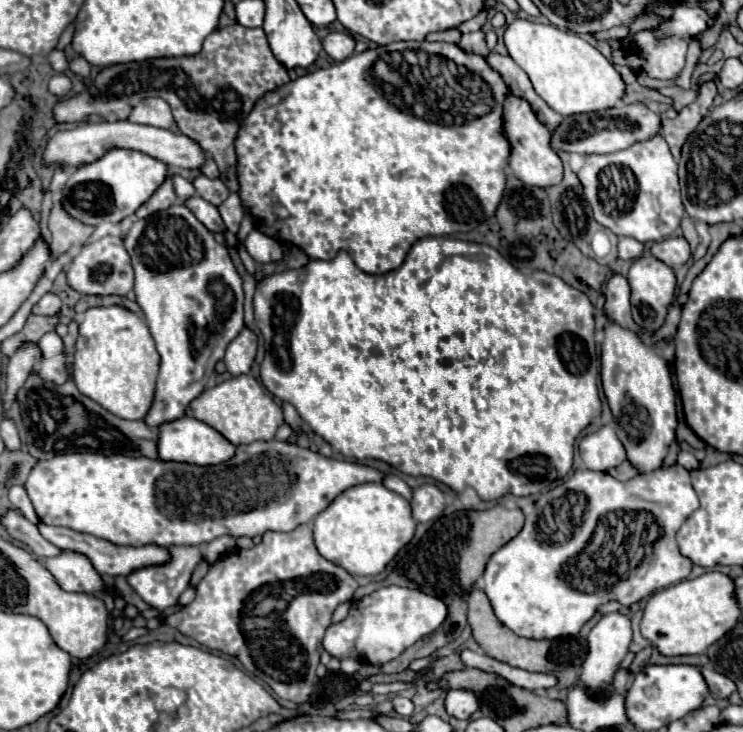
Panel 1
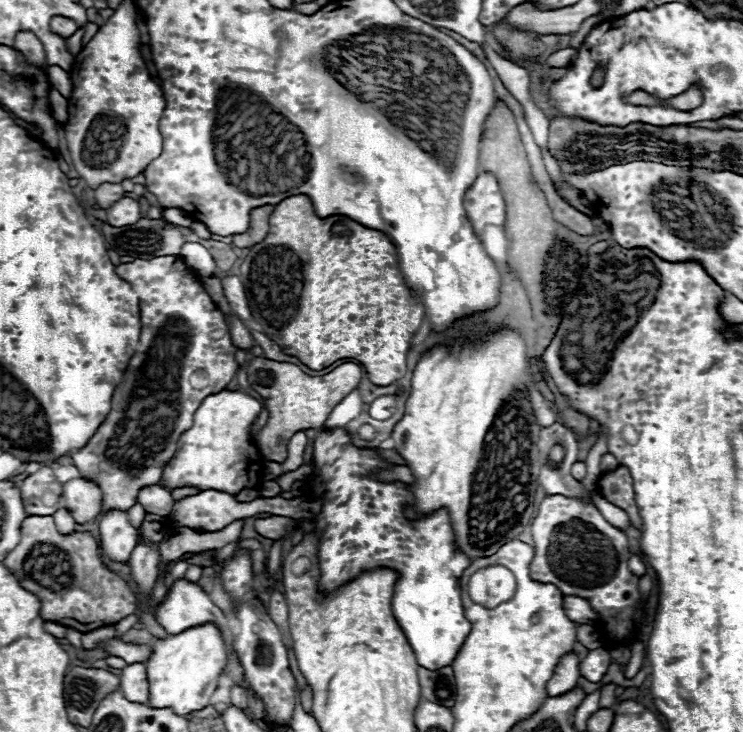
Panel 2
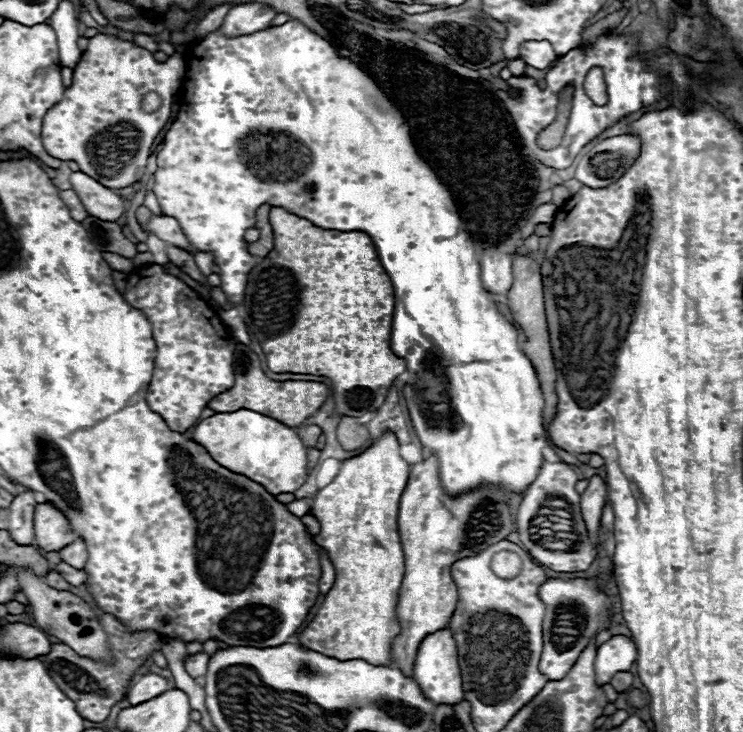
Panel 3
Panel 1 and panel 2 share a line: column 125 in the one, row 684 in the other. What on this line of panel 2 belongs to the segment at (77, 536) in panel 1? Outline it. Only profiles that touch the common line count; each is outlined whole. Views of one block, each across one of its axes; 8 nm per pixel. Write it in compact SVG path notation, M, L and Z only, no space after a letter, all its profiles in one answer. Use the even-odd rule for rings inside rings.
M570 652L568 656L564 656L552 678L548 680L548 686L546 686L546 692L548 696L560 696L560 694L566 694L568 690L572 690L576 686L580 678L580 668L578 668L578 656L574 652Z

